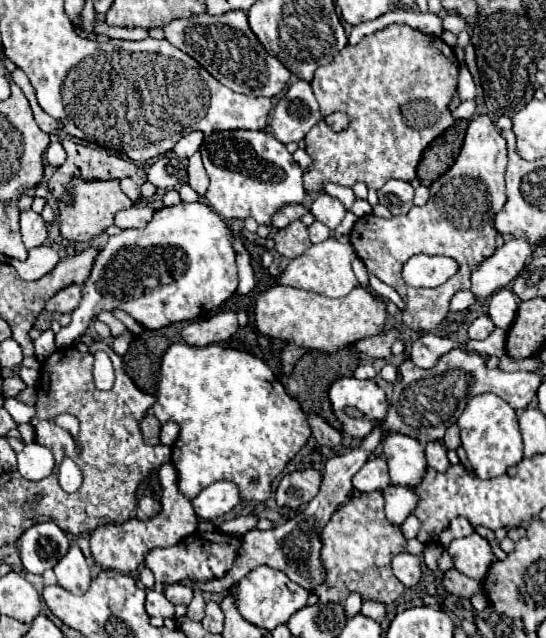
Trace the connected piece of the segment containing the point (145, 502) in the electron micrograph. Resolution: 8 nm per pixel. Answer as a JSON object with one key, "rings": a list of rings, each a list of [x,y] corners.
{"rings":[[[145,496],[145,498],[139,500],[135,512],[137,512],[137,518],[139,518],[139,520],[149,520],[149,518],[153,518],[153,516],[159,514],[159,502]]]}

